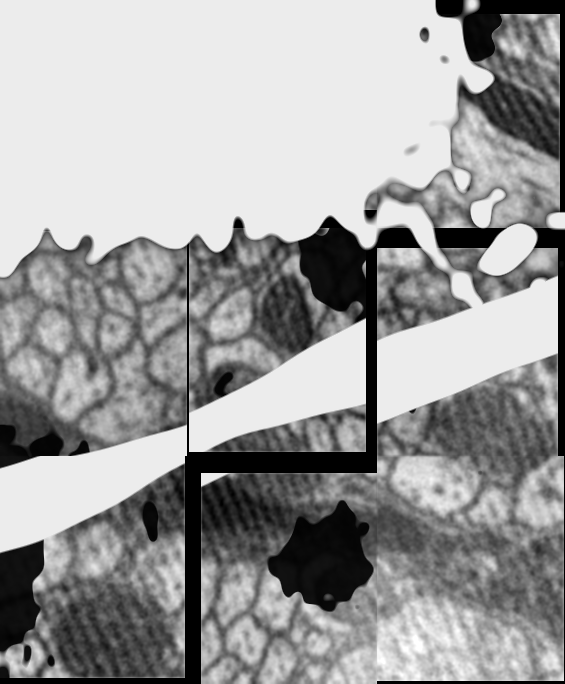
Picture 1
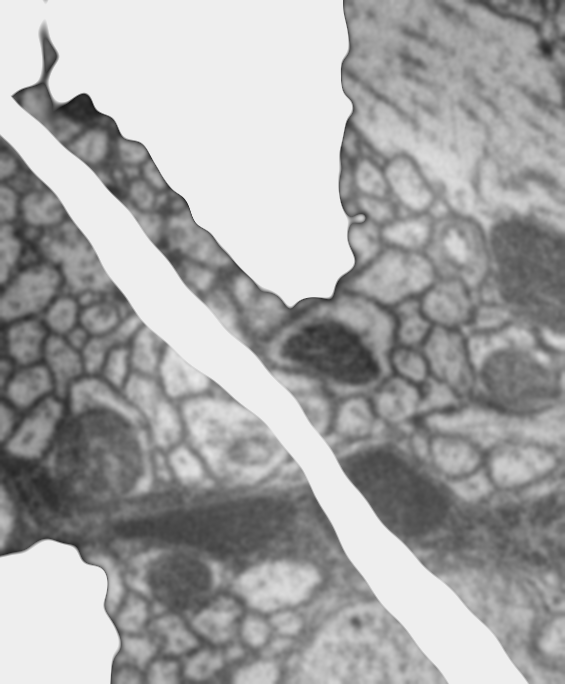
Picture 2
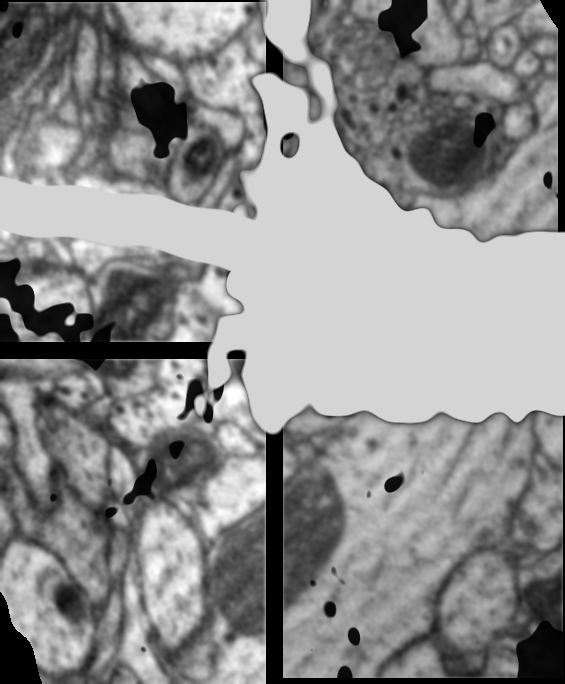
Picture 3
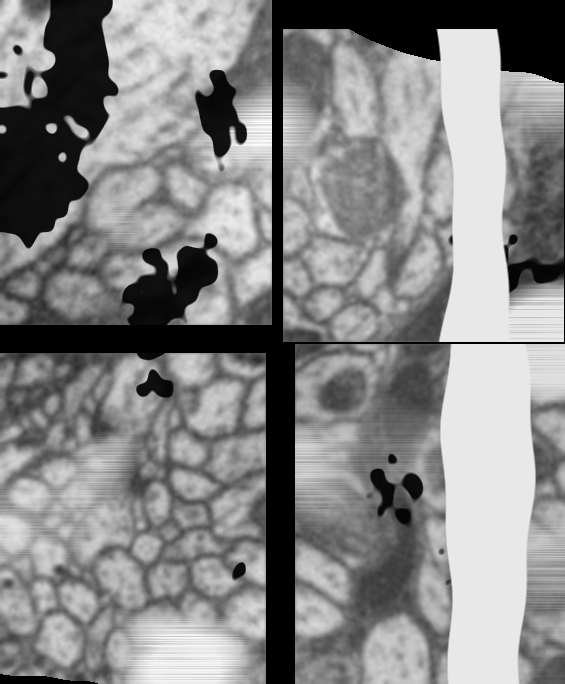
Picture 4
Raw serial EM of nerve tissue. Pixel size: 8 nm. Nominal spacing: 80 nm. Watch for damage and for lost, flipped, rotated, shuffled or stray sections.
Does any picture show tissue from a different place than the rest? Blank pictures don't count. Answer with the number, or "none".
3

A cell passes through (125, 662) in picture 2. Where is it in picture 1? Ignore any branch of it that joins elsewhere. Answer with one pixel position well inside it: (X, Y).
(221, 675)

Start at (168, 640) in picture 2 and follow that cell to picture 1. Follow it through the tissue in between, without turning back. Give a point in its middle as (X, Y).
(244, 634)

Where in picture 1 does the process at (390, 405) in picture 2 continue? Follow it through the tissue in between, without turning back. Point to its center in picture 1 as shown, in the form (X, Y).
(356, 435)

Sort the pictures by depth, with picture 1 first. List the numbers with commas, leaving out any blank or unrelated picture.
1, 4, 2

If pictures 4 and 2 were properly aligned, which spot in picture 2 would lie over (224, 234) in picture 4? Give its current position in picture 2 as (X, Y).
(392, 268)

